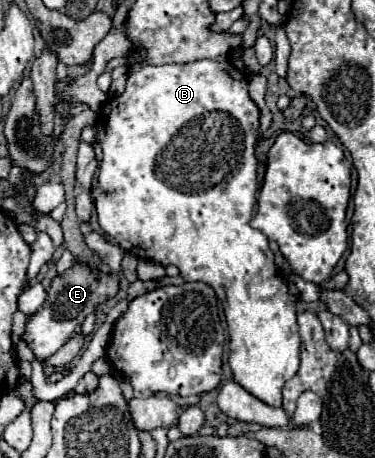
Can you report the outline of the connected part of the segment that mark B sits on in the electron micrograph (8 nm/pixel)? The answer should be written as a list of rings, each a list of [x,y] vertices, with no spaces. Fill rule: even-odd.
[[[199,59],[199,61],[191,61],[191,63],[181,63],[181,65],[143,65],[141,69],[131,71],[129,79],[127,79],[125,93],[121,93],[119,97],[111,97],[103,105],[103,109],[101,109],[103,113],[99,113],[97,141],[103,149],[103,159],[99,165],[97,189],[93,189],[93,197],[95,197],[95,209],[97,209],[101,229],[107,235],[111,235],[125,251],[133,253],[139,259],[149,259],[149,261],[161,263],[163,267],[177,265],[181,271],[181,277],[185,277],[185,281],[203,281],[215,289],[219,301],[223,303],[223,313],[225,313],[225,321],[227,321],[227,329],[229,329],[229,339],[231,339],[229,341],[229,367],[233,371],[233,379],[241,387],[245,387],[251,395],[259,397],[263,403],[281,407],[281,389],[299,369],[299,327],[295,321],[297,297],[293,297],[293,295],[289,297],[287,285],[277,275],[277,267],[273,263],[273,253],[267,245],[267,237],[261,231],[251,229],[251,225],[249,225],[249,221],[253,217],[253,207],[257,201],[257,191],[259,191],[257,159],[255,159],[255,145],[259,139],[259,131],[257,131],[259,129],[259,107],[251,101],[247,89],[249,89],[247,75],[243,71],[239,71],[229,61]],[[249,131],[253,133],[253,147],[249,147],[251,143],[247,143],[247,137],[245,137]]]

